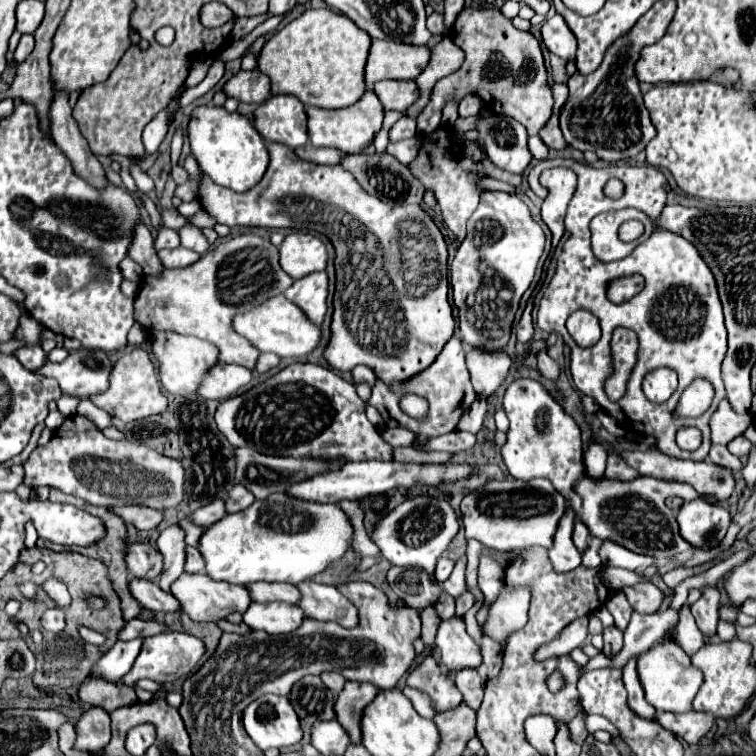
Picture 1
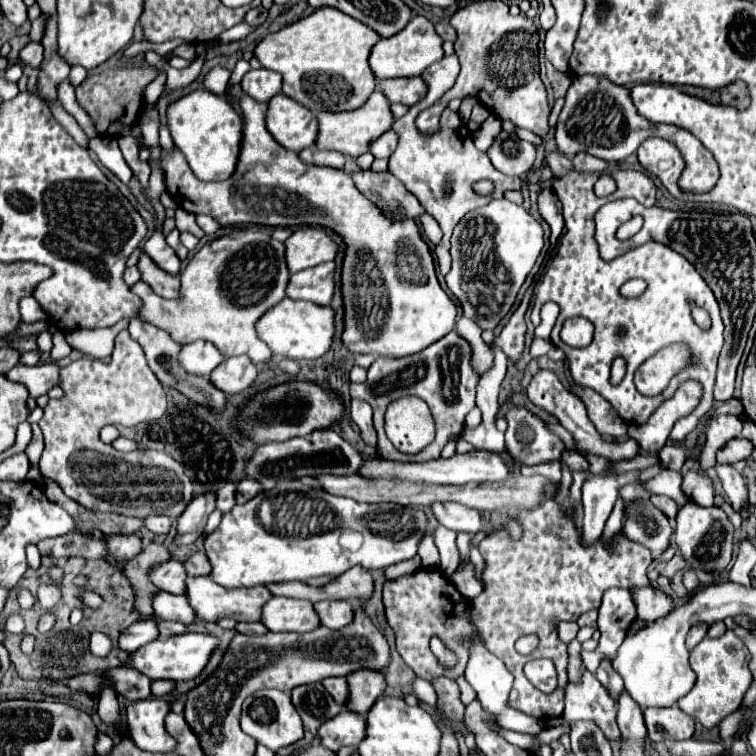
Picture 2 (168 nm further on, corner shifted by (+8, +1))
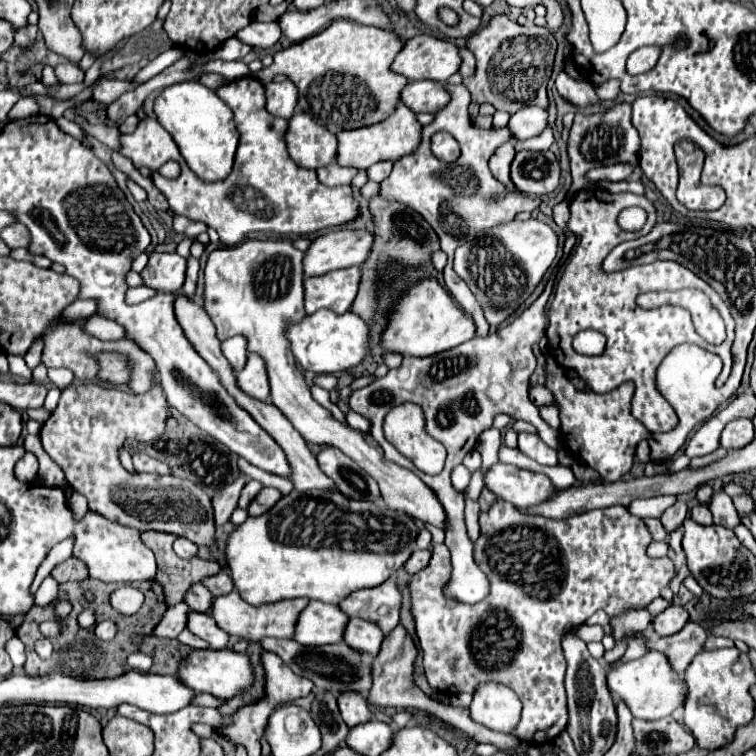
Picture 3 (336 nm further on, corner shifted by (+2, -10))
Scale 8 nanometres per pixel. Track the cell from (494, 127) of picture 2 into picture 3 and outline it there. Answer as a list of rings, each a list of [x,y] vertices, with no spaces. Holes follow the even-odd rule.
[[[506,143],[498,149],[498,153],[490,159],[490,171],[496,179],[500,179],[500,183],[504,183],[510,191],[518,191],[510,179],[510,163],[514,159],[516,151],[514,151],[514,143]]]

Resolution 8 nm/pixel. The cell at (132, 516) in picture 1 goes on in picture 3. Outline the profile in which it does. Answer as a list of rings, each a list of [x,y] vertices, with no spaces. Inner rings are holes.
[[[178,537],[178,539],[174,541],[174,551],[176,551],[176,555],[182,557],[182,559],[192,559],[192,557],[198,555],[198,545],[192,545],[188,539]]]

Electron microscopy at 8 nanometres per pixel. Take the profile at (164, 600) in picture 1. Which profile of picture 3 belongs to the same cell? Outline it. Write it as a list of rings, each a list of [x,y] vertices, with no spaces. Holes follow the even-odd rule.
[[[192,611],[192,613],[190,613],[188,629],[190,629],[194,635],[198,635],[198,637],[206,639],[208,643],[212,643],[214,649],[226,649],[226,645],[228,645],[228,641],[230,641],[230,635],[228,635],[226,631],[222,631],[222,629],[216,625],[214,617],[208,615],[208,613],[196,613],[196,611]]]

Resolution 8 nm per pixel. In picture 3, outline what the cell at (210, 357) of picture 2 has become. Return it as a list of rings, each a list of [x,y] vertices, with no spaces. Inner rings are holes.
[[[234,335],[222,343],[222,351],[236,371],[240,371],[246,365],[246,355],[248,355],[246,345],[248,341],[244,335]]]

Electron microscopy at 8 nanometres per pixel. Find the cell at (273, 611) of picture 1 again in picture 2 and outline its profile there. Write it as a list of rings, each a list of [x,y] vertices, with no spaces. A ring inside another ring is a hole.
[[[270,598],[262,606],[260,622],[272,632],[310,632],[320,624],[310,602],[292,598]]]

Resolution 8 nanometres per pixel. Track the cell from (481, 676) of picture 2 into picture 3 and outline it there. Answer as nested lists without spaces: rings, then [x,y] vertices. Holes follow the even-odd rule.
[[[482,683],[470,705],[470,719],[492,731],[512,733],[520,719],[520,699],[506,685]]]

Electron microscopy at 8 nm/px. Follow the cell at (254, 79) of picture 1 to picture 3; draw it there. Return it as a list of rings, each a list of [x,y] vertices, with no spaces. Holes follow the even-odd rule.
[[[286,79],[282,83],[268,83],[266,85],[266,109],[282,119],[290,119],[298,105],[298,89],[296,85]]]

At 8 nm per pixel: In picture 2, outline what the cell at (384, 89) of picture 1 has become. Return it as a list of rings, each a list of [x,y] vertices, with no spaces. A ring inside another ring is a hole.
[[[418,76],[412,80],[380,80],[378,86],[390,102],[400,102],[406,106],[416,104],[424,96],[424,80]]]

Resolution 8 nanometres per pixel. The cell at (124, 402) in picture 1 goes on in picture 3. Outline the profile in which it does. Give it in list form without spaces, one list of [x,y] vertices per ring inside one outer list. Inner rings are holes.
[[[74,383],[62,391],[58,407],[42,425],[40,439],[46,453],[64,469],[68,483],[88,499],[92,511],[140,531],[152,529],[186,537],[200,547],[208,547],[216,563],[228,571],[224,551],[216,545],[210,497],[198,485],[178,477],[130,475],[120,465],[118,451],[124,441],[130,438],[139,442],[158,440],[166,429],[168,417],[168,403],[160,385],[146,395],[130,395],[96,383]]]

